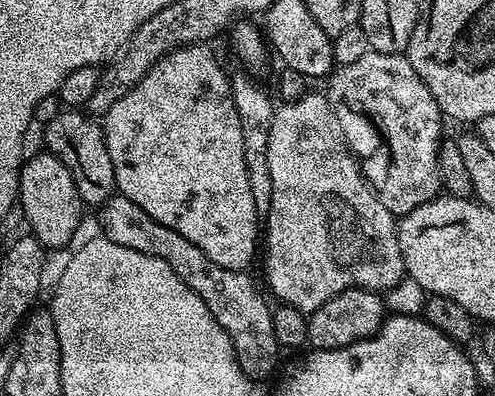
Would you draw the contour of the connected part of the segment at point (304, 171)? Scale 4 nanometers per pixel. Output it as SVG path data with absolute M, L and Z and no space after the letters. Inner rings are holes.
M310 90L299 101L281 103L274 110L271 121L271 141L267 141L267 169L271 169L271 201L268 211L263 215L263 259L265 255L265 279L269 282L268 290L273 290L272 298L280 301L286 307L294 307L300 311L311 313L319 309L331 297L343 293L352 287L362 287L368 291L384 293L389 288L394 287L401 279L406 278L405 262L403 253L399 249L397 240L397 219L379 201L376 190L371 186L370 180L363 174L362 168L353 160L353 155L349 152L349 147L345 144L346 132L342 131L337 114L333 112L333 107L329 103L328 94Z

